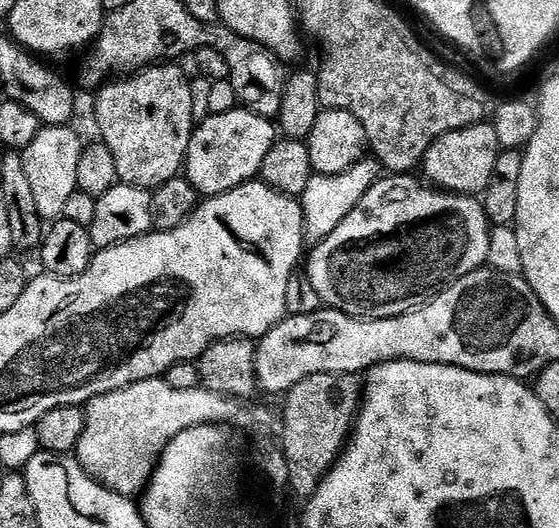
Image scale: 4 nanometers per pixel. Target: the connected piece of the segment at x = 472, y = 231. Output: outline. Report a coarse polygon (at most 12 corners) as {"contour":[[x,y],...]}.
{"contour":[[381,176],[307,254],[351,317],[489,264],[483,200]]}

